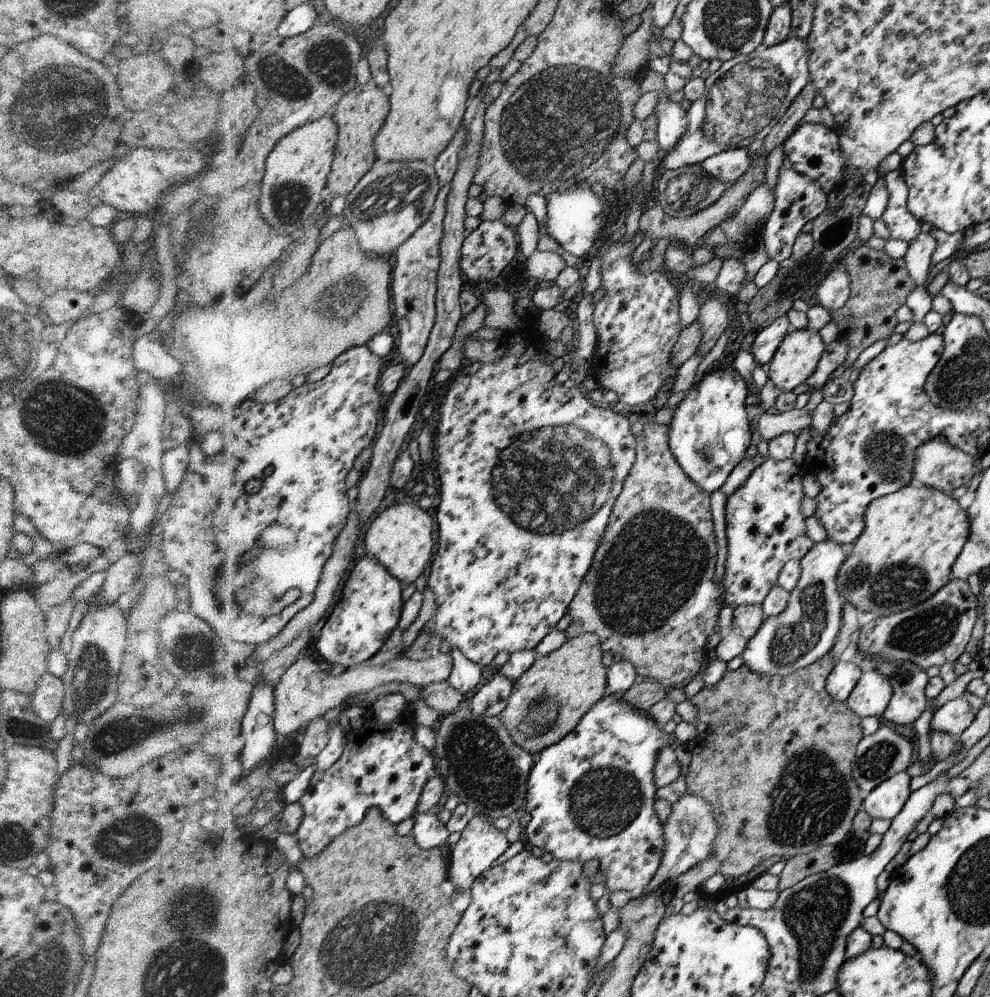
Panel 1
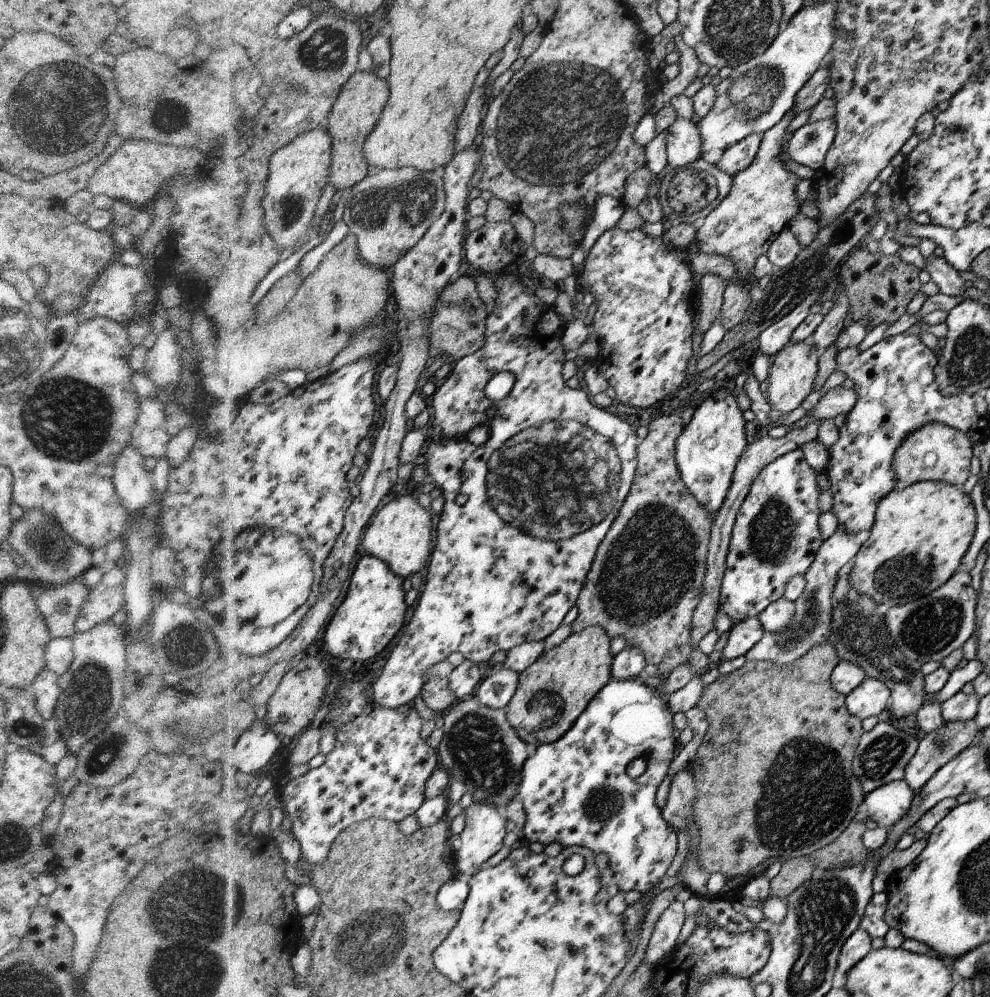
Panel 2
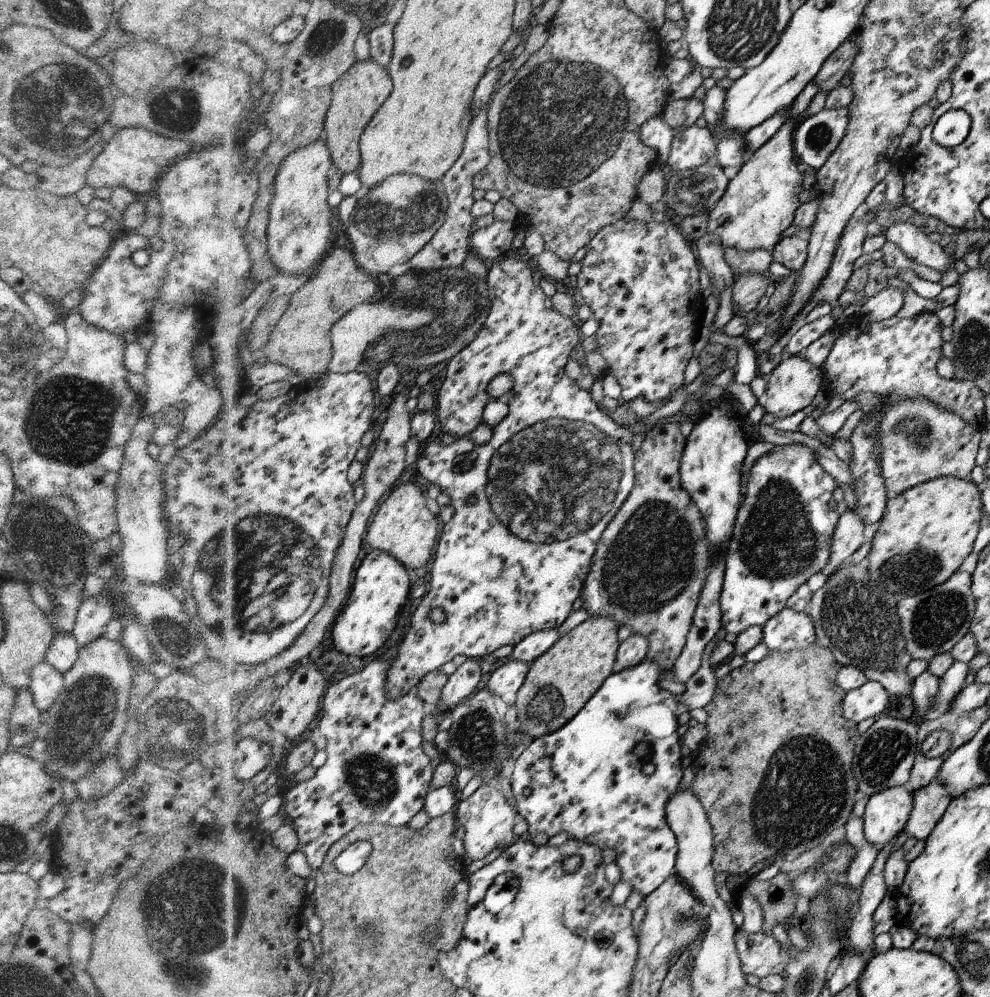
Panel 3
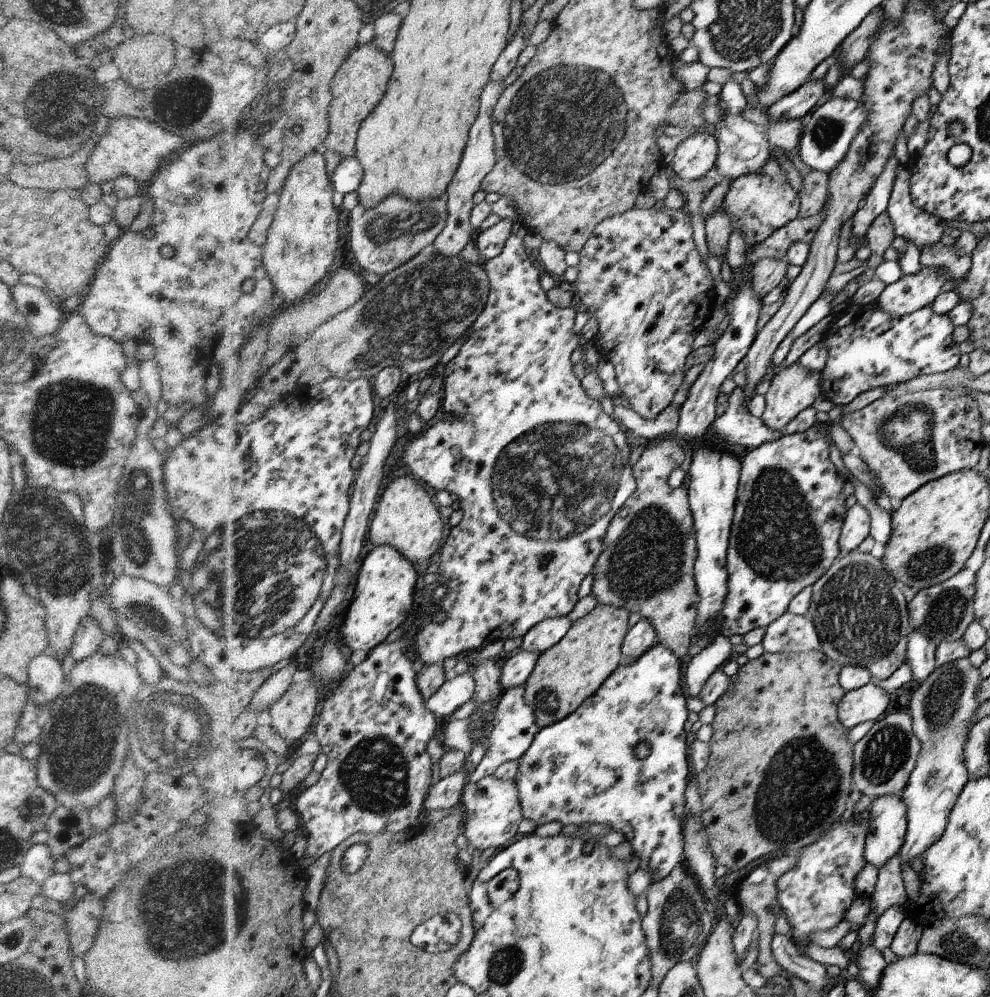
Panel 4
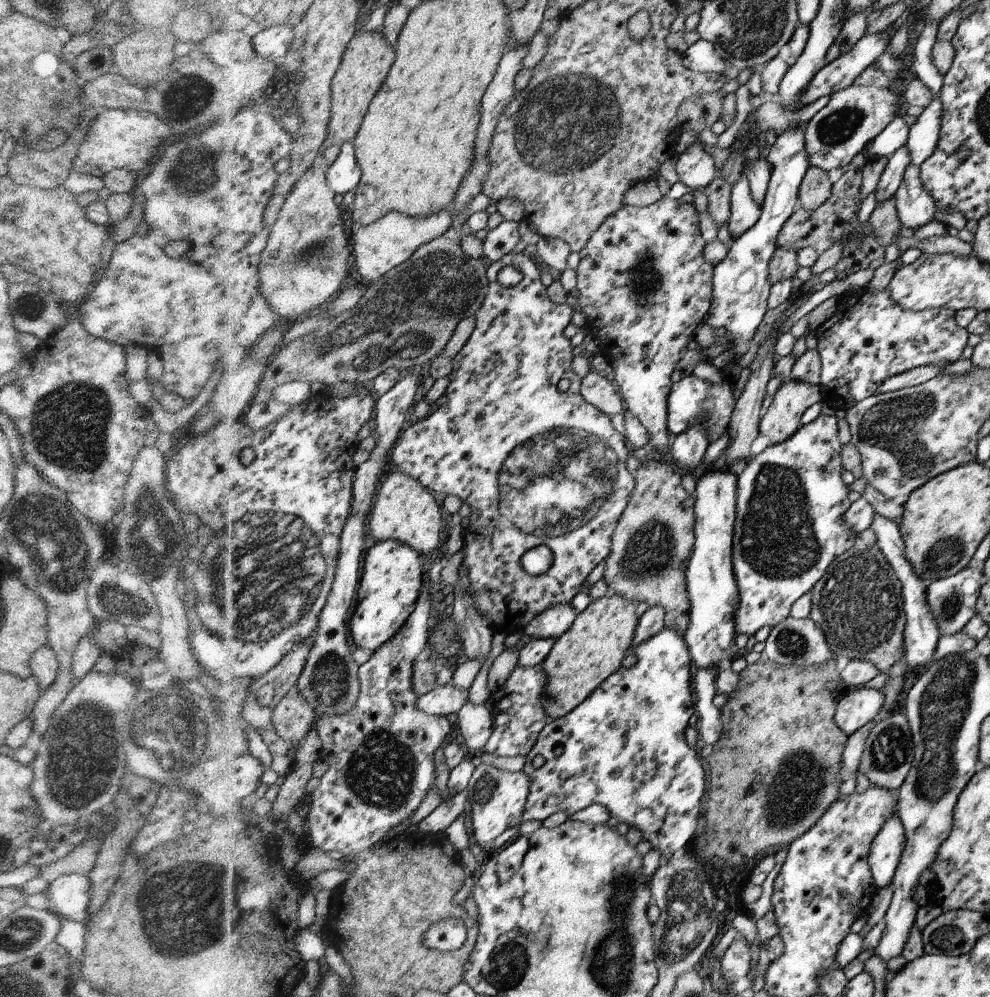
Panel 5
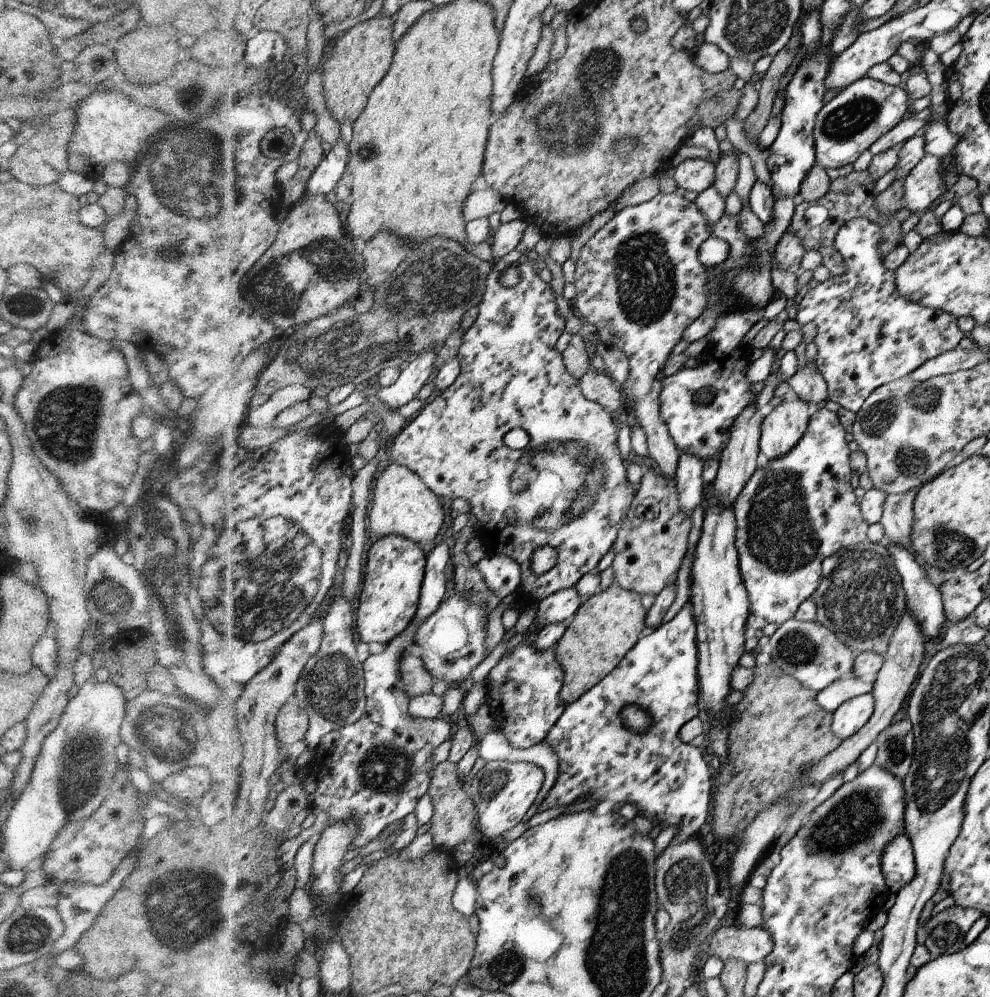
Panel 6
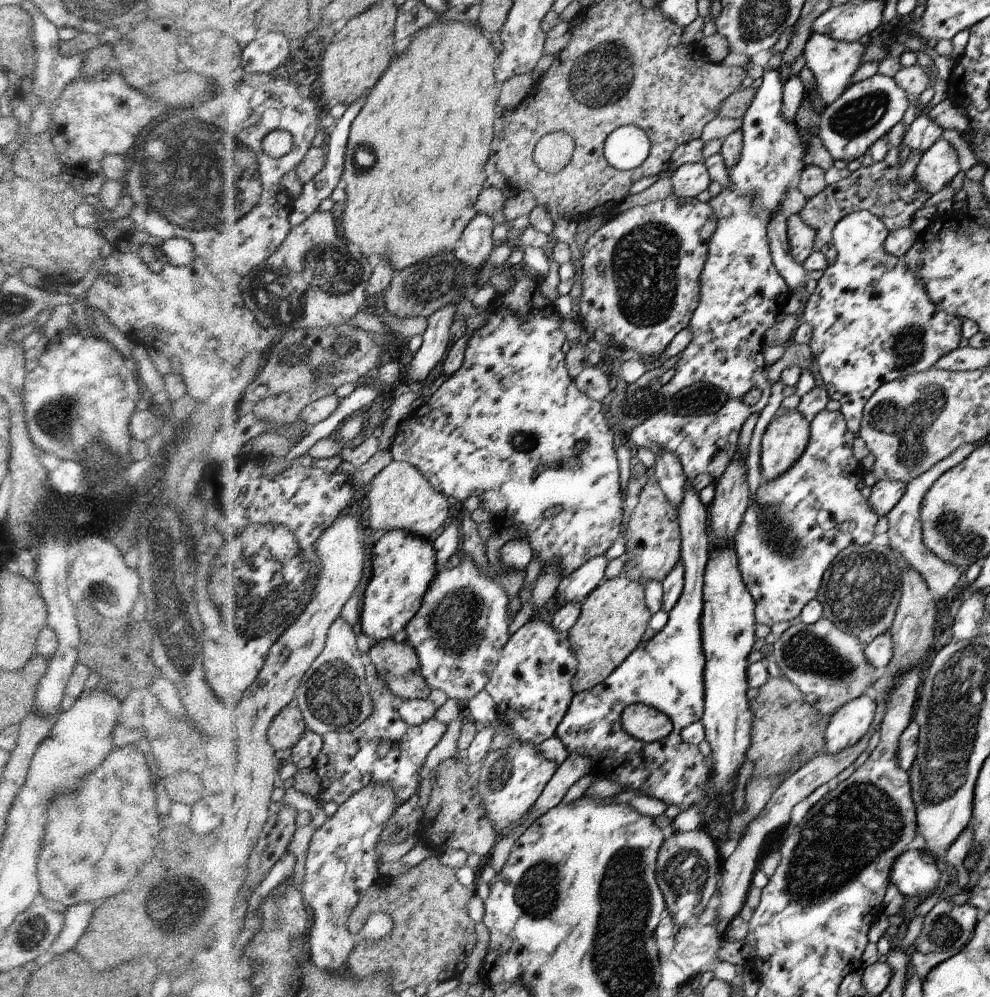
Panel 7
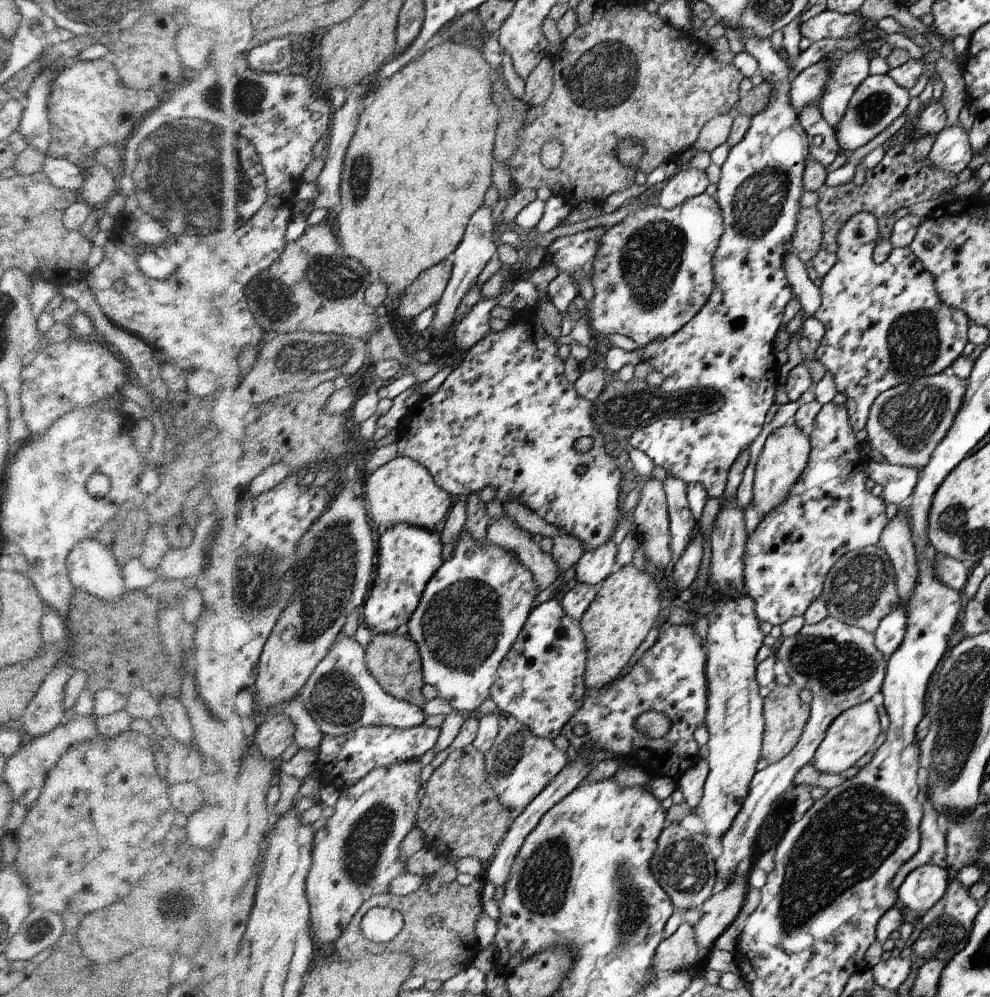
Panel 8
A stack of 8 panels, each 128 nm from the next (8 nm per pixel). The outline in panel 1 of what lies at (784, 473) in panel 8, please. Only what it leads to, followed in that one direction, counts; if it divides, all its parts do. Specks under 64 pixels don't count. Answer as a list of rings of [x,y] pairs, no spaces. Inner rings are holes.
[[[808,327],[792,329],[784,336],[766,365],[768,378],[774,383],[777,393],[793,391],[812,376],[825,351],[822,339],[819,331]]]

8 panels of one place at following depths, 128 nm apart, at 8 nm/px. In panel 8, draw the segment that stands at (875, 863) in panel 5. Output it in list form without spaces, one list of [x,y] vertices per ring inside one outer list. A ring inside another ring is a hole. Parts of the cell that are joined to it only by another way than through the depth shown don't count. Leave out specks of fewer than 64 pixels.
[[[924,864],[912,870],[898,888],[900,902],[910,914],[923,917],[947,892],[950,873],[937,864]]]

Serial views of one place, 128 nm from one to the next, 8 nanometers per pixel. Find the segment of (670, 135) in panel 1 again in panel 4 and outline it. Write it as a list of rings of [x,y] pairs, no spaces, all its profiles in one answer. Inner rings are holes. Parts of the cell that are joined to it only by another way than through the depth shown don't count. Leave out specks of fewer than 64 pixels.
[[[697,131],[692,133],[689,138],[686,138],[686,140],[678,146],[670,166],[684,181],[703,179],[708,171],[712,170],[712,168],[716,168],[718,151],[716,136],[710,136],[710,134],[703,134]]]

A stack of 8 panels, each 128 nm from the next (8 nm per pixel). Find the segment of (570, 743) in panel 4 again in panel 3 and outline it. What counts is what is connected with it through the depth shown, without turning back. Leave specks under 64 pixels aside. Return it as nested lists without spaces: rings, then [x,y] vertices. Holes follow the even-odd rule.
[[[645,659],[634,667],[626,668],[618,673],[608,676],[606,681],[600,686],[600,689],[586,702],[586,705],[575,715],[569,723],[564,724],[559,731],[552,732],[549,735],[542,736],[533,740],[532,744],[520,754],[516,760],[516,766],[511,776],[512,794],[516,799],[516,808],[519,809],[520,818],[528,823],[527,837],[533,837],[538,833],[546,833],[548,837],[553,837],[559,833],[566,832],[568,838],[574,838],[578,841],[584,841],[588,845],[595,845],[604,850],[612,848],[616,850],[617,859],[615,862],[622,869],[621,881],[627,881],[632,884],[633,890],[640,892],[644,896],[651,895],[653,891],[661,887],[672,874],[679,855],[678,838],[672,833],[667,822],[667,805],[672,796],[678,791],[678,784],[682,780],[682,739],[678,736],[678,700],[668,690],[660,687],[663,679],[668,678],[656,661]],[[645,742],[651,747],[650,753],[644,758],[638,758],[633,754],[633,749],[637,743]]]

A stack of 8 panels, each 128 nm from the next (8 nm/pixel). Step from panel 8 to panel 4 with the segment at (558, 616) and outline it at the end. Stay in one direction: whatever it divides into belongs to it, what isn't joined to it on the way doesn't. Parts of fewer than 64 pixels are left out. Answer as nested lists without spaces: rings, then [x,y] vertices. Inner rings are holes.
[[[525,684],[505,690],[503,700],[495,708],[492,724],[486,754],[471,774],[470,782],[476,783],[486,776],[494,775],[497,768],[506,762],[518,761],[534,743],[540,729],[536,723],[535,710],[526,702]]]

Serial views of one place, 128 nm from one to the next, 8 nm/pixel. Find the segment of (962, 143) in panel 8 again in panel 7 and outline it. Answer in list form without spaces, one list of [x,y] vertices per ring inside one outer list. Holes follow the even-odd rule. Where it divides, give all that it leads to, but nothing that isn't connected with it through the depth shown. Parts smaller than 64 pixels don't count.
[[[938,139],[920,158],[913,177],[926,194],[933,196],[959,171],[958,152],[950,142]]]

